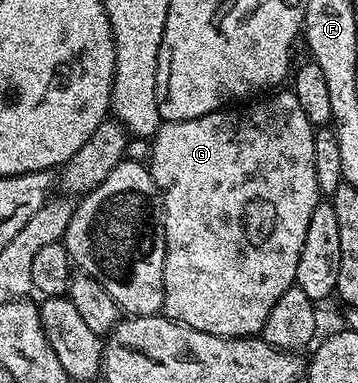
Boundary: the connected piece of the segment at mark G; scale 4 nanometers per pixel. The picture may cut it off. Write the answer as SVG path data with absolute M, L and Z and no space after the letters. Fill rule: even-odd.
M275 91L275 96L270 96L267 100L262 100L259 104L254 104L246 113L241 116L238 112L226 112L227 110L219 110L209 112L195 120L172 120L162 122L158 125L157 132L152 137L150 144L150 158L148 167L152 178L156 182L162 201L162 229L166 235L166 253L164 254L164 302L162 303L162 312L168 319L176 321L177 324L186 324L190 328L195 328L201 332L208 334L216 334L217 336L248 336L257 337L261 333L264 326L264 318L268 318L268 310L272 310L272 306L276 306L280 294L284 294L284 290L295 287L296 284L296 266L300 262L300 250L304 250L304 234L308 234L308 222L312 218L312 210L316 210L316 206L320 202L320 193L316 186L316 162L312 162L312 150L314 149L314 133L315 125L311 124L308 114L304 114L304 110L300 106L300 102L296 102L293 91L286 92Z

